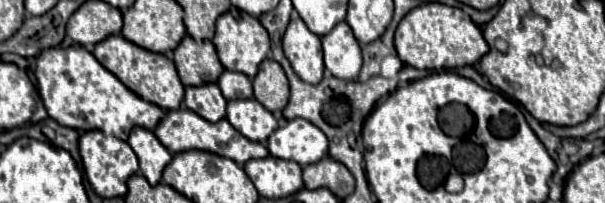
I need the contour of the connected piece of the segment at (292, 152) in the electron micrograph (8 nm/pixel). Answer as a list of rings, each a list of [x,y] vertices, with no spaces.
[[[298,117],[282,121],[282,125],[268,137],[266,147],[270,155],[296,161],[304,167],[320,161],[328,153],[328,139],[314,123]]]

